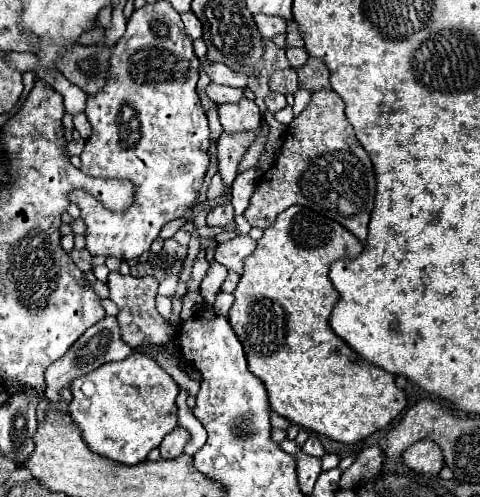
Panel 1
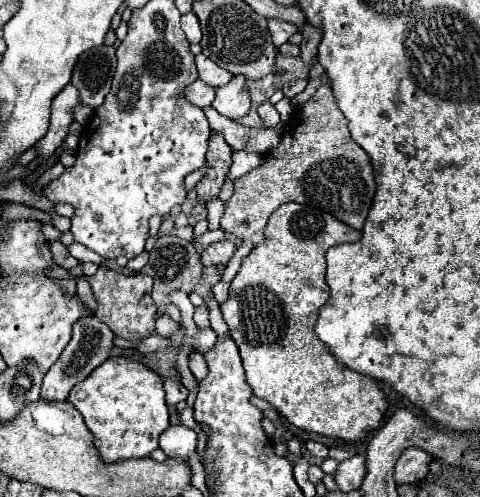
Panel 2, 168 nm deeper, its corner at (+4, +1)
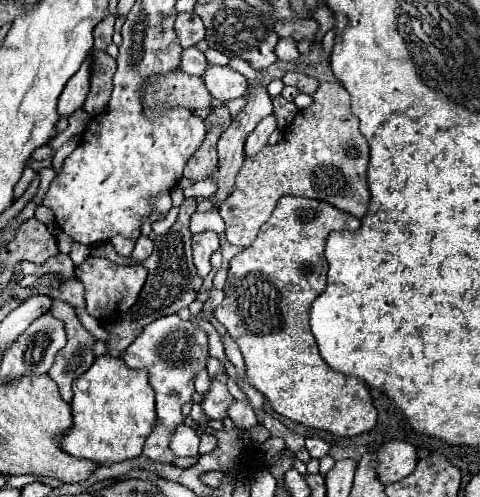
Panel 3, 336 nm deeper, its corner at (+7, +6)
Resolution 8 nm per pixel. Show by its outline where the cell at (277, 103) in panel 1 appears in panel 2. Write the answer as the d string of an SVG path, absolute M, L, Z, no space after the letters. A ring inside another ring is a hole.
M264 102L256 110L258 110L258 114L260 114L260 118L264 120L266 126L276 126L280 122L280 116L278 116L278 112L276 112L272 102Z

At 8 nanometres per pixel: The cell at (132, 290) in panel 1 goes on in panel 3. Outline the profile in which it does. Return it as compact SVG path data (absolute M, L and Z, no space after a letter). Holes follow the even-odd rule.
M87 257L81 265L75 269L75 277L85 287L85 309L89 315L93 315L99 321L117 319L123 313L129 311L129 307L137 301L139 291L145 283L147 269L141 263L135 265L117 265L103 257Z

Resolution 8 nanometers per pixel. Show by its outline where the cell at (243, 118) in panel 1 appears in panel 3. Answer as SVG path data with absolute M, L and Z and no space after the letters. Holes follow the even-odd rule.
M209 63L203 73L203 81L207 85L207 91L221 103L243 97L247 93L247 79L241 73L233 71L229 65L219 67Z

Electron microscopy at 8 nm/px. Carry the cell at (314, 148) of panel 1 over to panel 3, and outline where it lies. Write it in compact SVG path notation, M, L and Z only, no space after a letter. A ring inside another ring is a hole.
M321 83L313 95L313 103L301 109L293 123L283 129L283 139L277 145L265 145L255 157L245 159L233 193L219 207L227 241L249 247L283 195L327 201L361 219L371 199L367 189L367 163L369 145L359 131L357 117L351 113L349 93L341 83Z

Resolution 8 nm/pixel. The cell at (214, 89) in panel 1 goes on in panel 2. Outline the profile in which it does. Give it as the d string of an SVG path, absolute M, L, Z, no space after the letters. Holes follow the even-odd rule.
M196 80L194 84L190 84L190 86L186 88L184 96L186 96L186 100L192 102L194 106L206 108L206 106L210 106L212 100L214 100L214 88L208 86L208 84L204 84L202 80Z

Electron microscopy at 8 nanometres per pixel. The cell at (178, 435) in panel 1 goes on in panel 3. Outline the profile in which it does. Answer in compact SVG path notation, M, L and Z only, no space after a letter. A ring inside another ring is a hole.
M181 425L171 439L171 449L177 457L195 457L199 449L199 435L195 429Z

